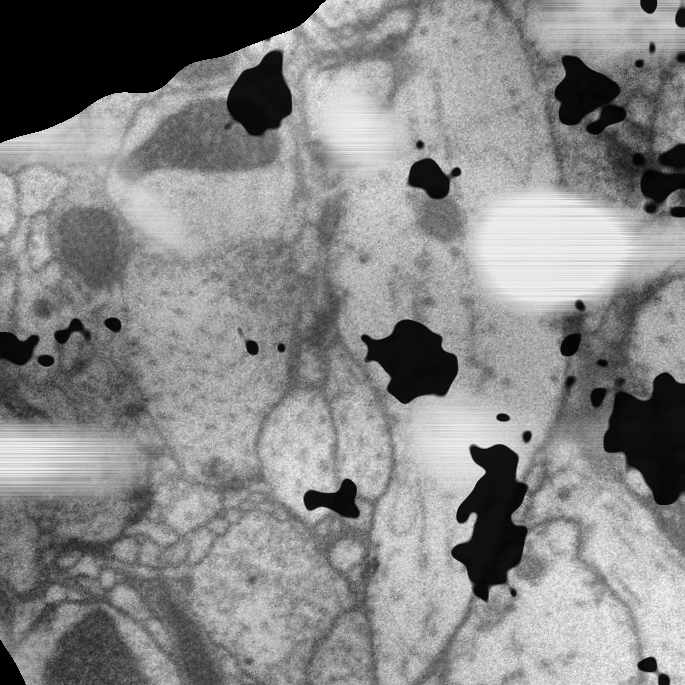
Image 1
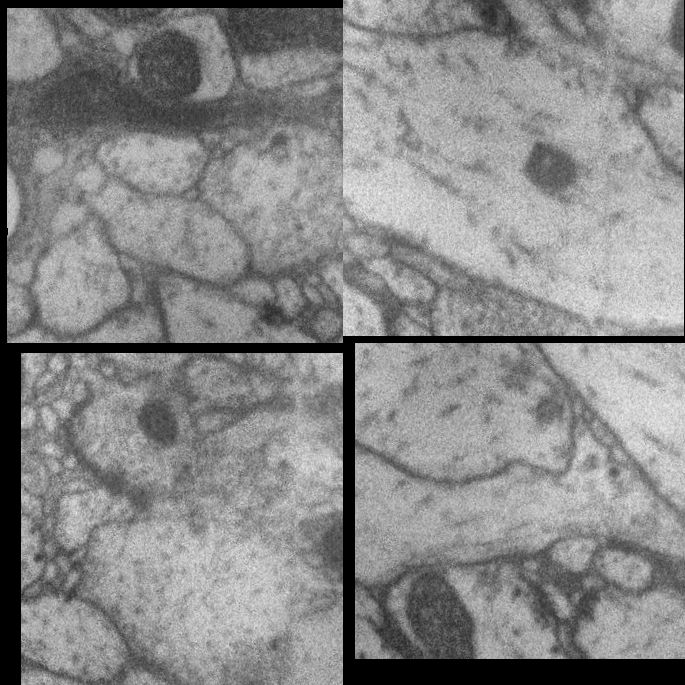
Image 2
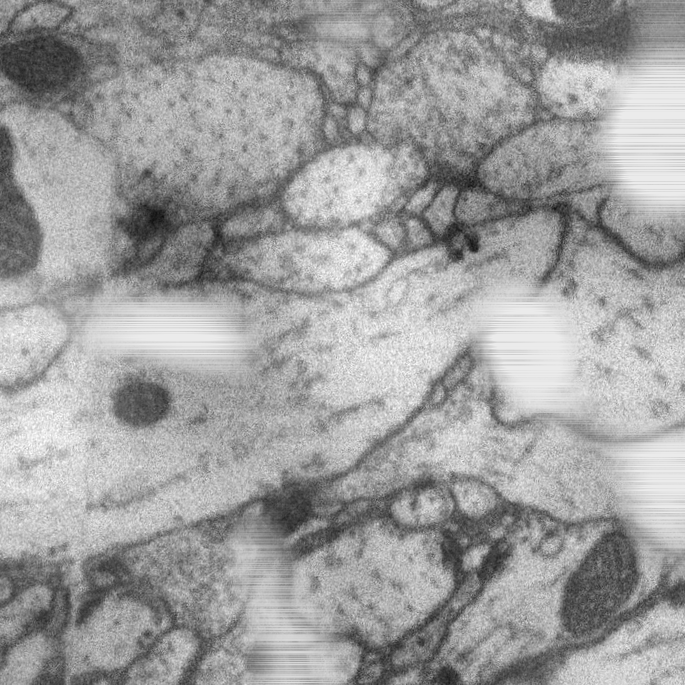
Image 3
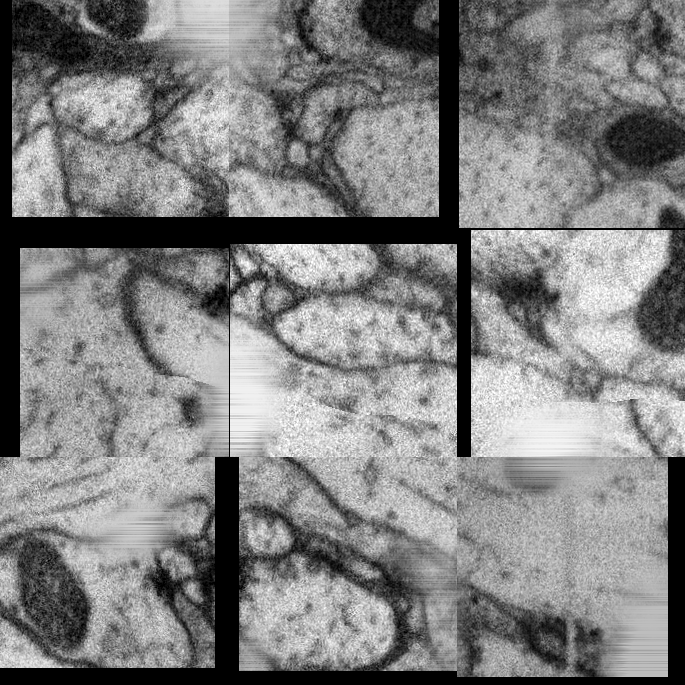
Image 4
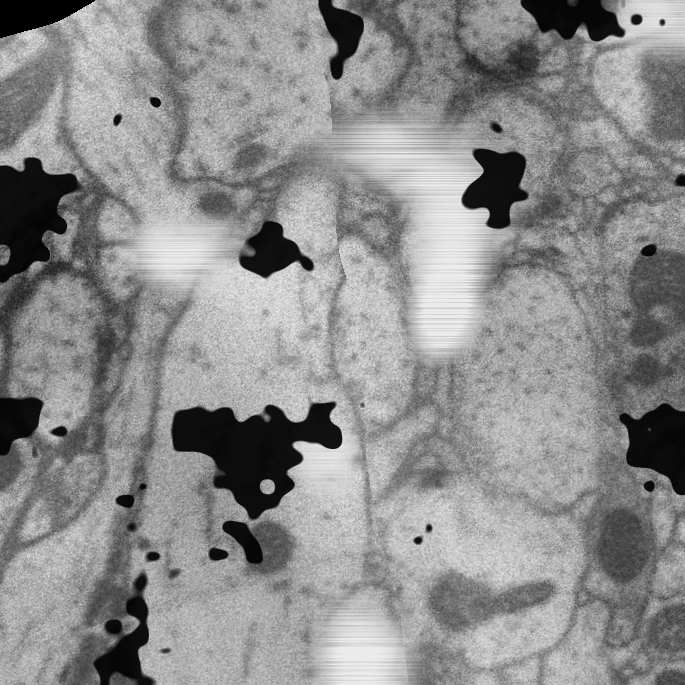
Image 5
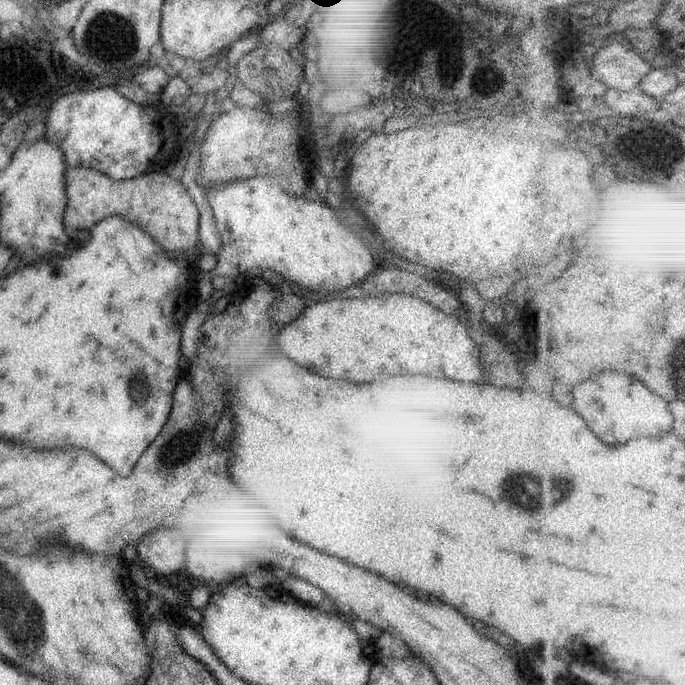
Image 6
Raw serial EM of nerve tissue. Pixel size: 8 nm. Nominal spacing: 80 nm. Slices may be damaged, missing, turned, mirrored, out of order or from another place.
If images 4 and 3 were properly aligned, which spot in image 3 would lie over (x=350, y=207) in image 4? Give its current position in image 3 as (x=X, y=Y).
(x=296, y=160)

